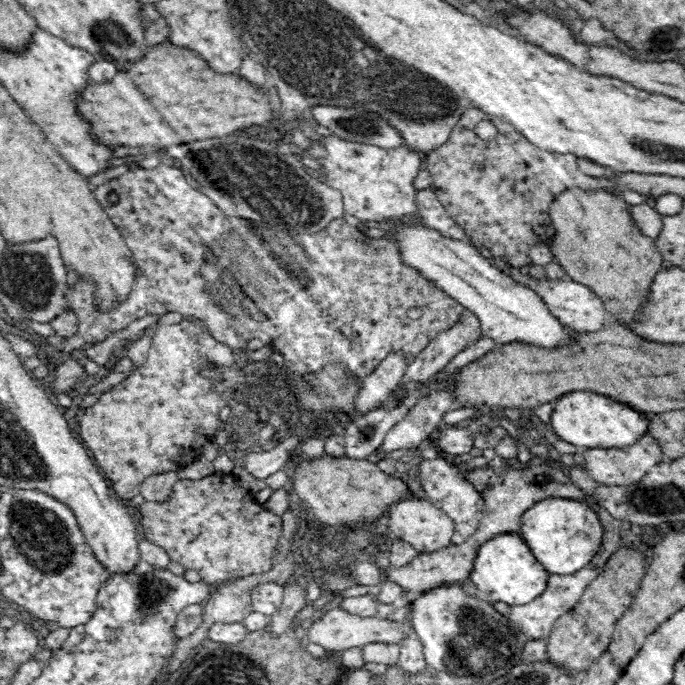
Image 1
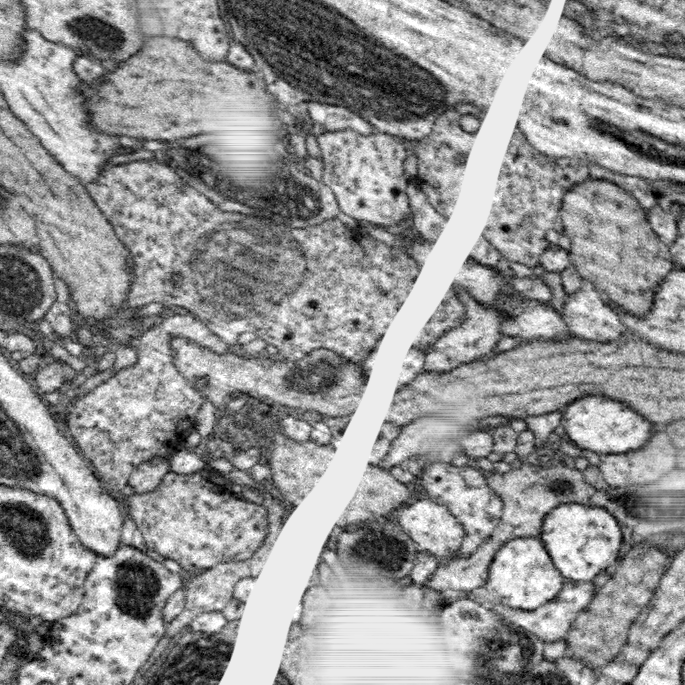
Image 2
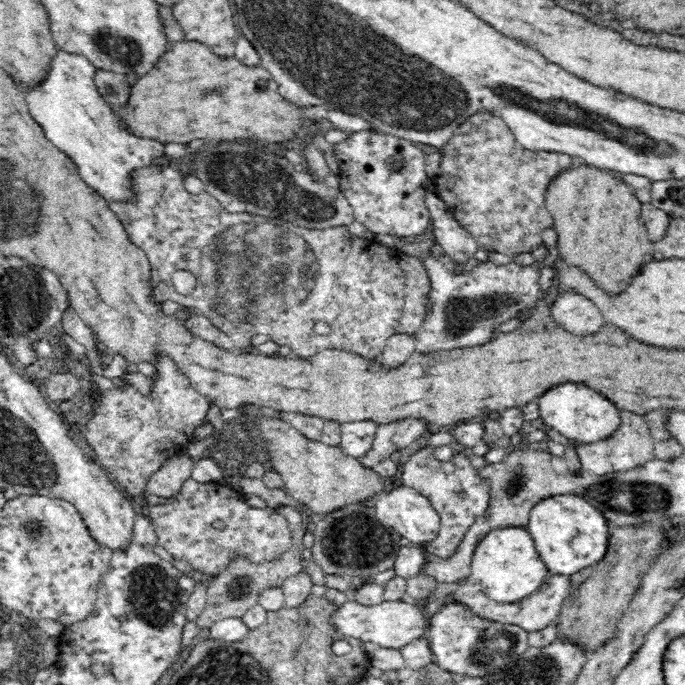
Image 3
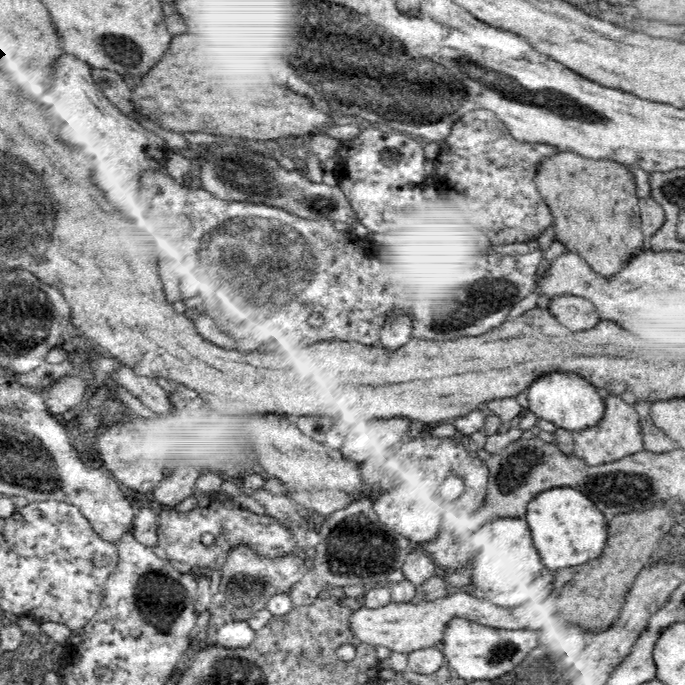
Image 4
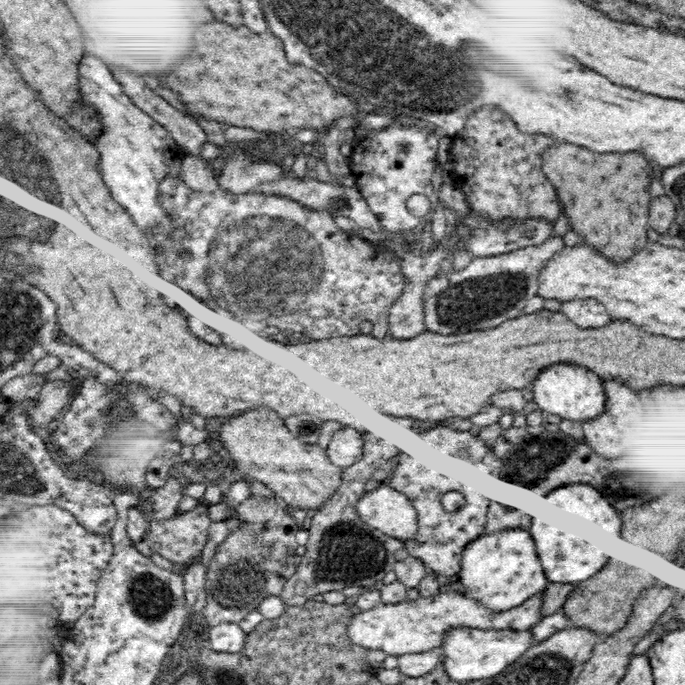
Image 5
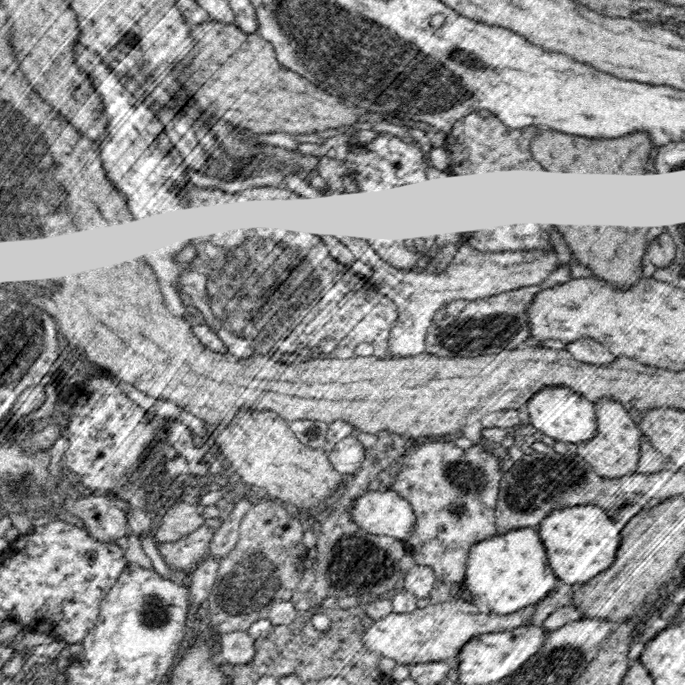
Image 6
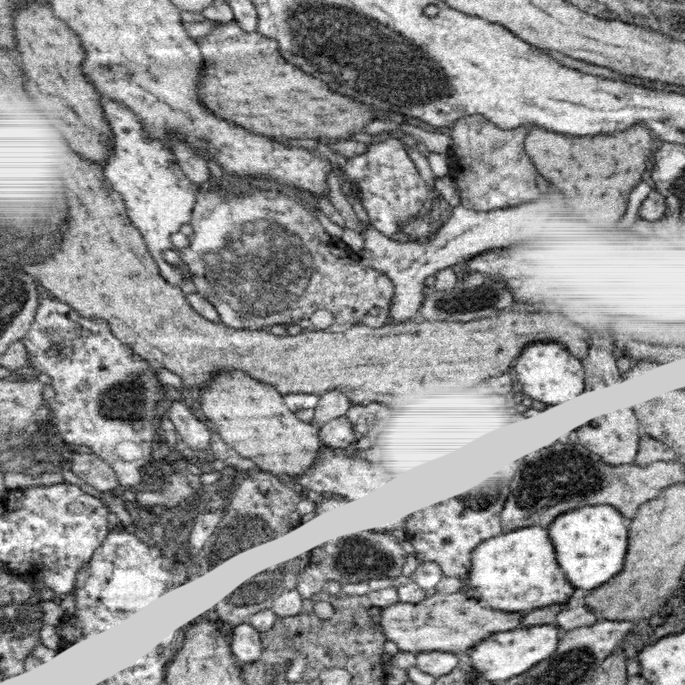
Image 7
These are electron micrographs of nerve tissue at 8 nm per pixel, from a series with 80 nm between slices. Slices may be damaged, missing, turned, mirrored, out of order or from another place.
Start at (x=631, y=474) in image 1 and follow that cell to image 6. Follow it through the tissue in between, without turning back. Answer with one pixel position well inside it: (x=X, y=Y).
(x=613, y=452)

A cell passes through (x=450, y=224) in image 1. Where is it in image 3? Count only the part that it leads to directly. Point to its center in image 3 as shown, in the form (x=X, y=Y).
(x=460, y=245)

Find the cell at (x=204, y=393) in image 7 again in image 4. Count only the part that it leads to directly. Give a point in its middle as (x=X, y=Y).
(x=320, y=481)

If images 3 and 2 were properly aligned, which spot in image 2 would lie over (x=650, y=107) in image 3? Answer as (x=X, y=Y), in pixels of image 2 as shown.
(x=653, y=108)

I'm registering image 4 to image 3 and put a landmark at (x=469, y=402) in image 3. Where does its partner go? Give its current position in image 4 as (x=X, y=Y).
(x=464, y=396)

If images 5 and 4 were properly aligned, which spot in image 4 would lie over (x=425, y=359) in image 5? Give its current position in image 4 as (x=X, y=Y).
(x=416, y=360)

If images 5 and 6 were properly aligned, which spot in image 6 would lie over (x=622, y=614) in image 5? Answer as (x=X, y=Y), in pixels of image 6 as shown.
(x=626, y=611)

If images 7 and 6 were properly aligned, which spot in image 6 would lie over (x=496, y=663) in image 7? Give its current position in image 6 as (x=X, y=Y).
(x=491, y=665)

